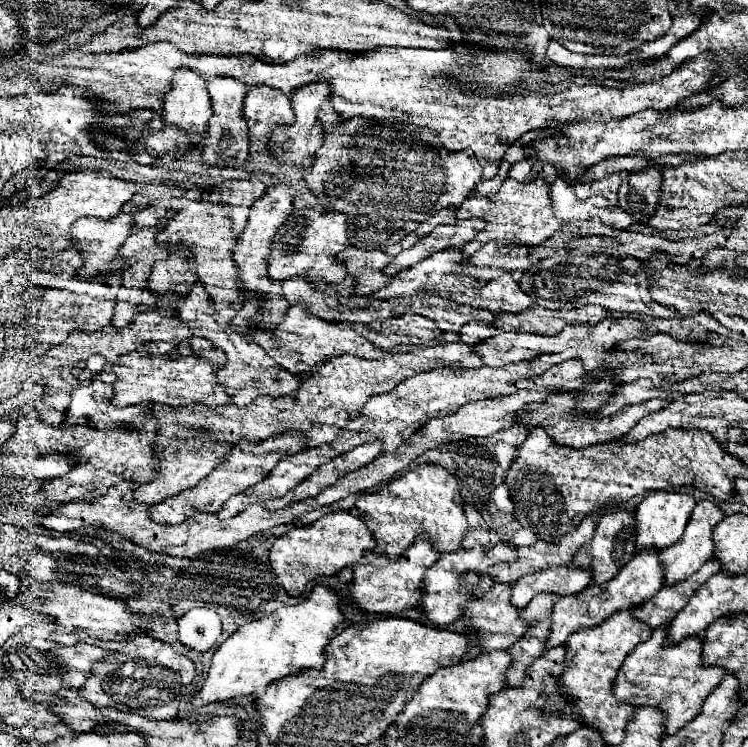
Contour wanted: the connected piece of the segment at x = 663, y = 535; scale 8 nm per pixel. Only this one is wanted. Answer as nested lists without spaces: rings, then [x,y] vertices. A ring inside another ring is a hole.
[[[651,491],[637,507],[637,551],[655,547],[663,549],[673,545],[685,531],[685,525],[691,519],[695,507],[695,497],[687,493],[673,493],[673,491]]]

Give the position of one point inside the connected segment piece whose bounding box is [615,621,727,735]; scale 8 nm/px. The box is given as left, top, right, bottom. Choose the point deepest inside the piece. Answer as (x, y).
(672, 677)

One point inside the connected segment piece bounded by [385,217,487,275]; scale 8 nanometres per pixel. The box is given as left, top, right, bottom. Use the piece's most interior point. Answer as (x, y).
(462, 232)

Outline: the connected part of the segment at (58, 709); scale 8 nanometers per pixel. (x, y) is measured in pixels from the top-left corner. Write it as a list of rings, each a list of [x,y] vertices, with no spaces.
[[[75,699],[73,705],[71,703],[51,705],[51,711],[61,715],[63,723],[67,723],[75,731],[91,731],[91,729],[95,729],[99,725],[109,723],[99,715],[99,707],[89,703],[87,699]]]

